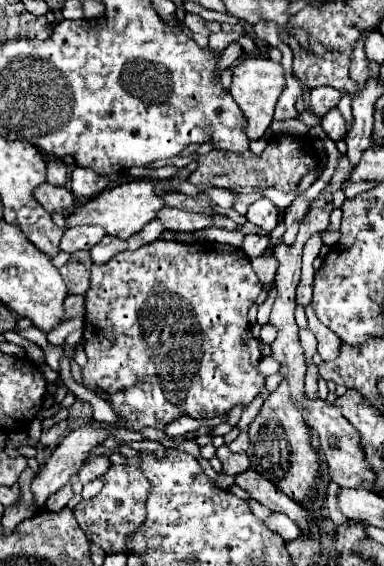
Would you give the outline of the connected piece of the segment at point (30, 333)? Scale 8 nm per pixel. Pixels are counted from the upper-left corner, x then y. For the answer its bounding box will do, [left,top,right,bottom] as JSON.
[22,328,48,348]

